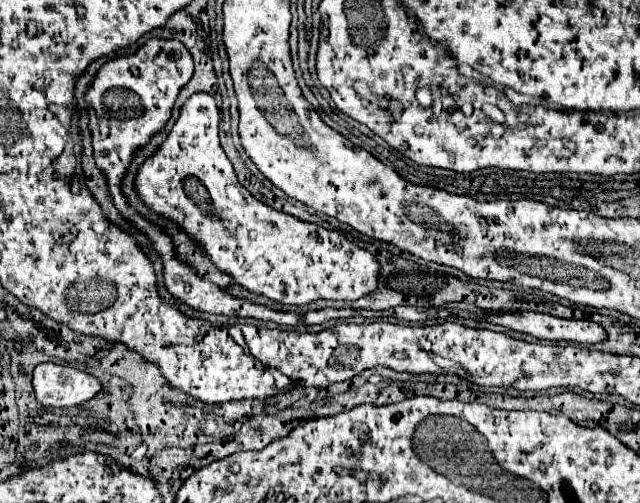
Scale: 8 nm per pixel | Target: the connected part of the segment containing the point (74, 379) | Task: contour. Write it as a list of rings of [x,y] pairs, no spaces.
[[[53,362],[39,364],[33,372],[33,388],[43,406],[79,406],[101,392],[101,380],[79,368]]]

